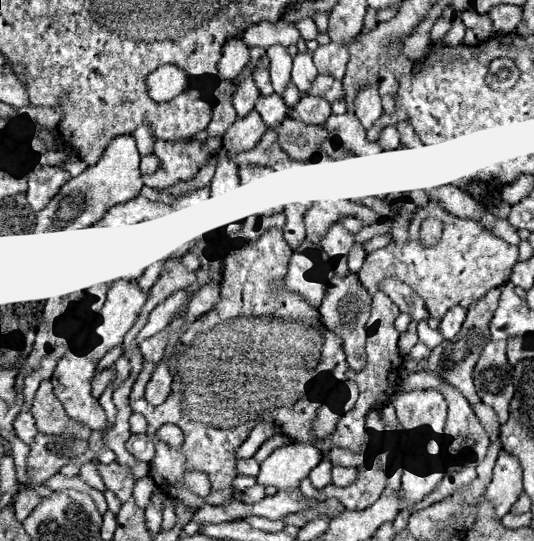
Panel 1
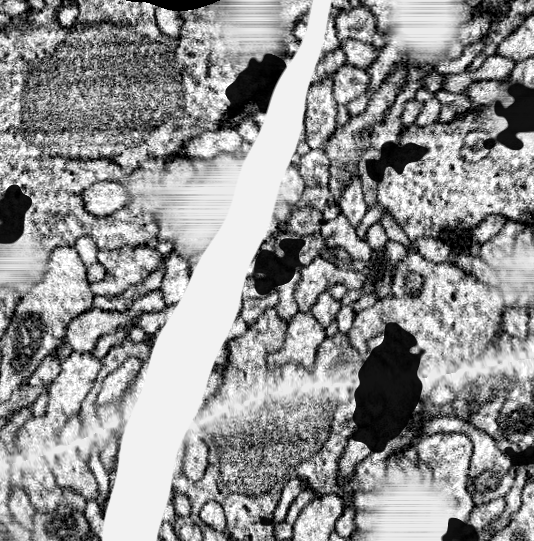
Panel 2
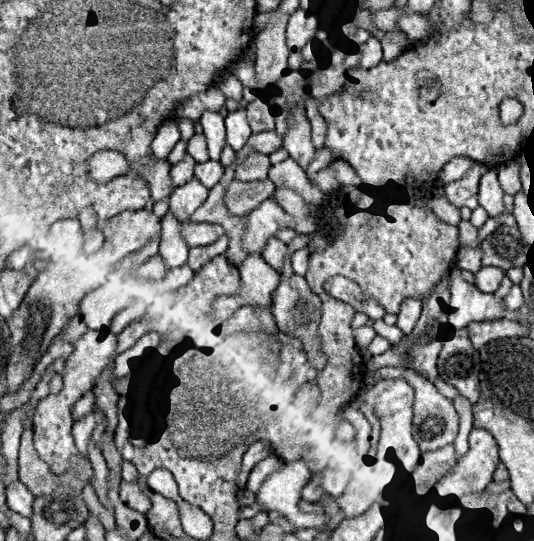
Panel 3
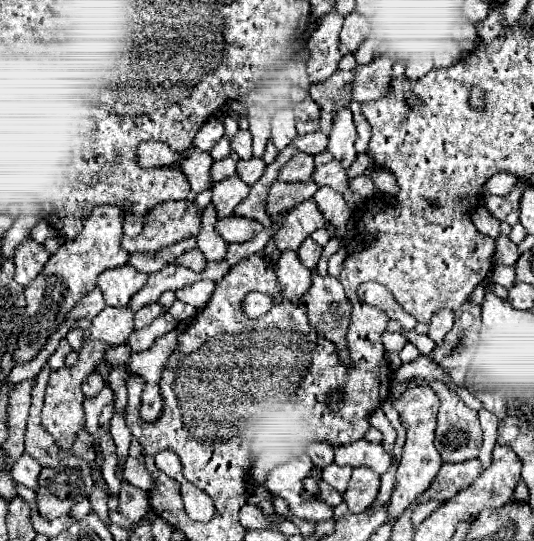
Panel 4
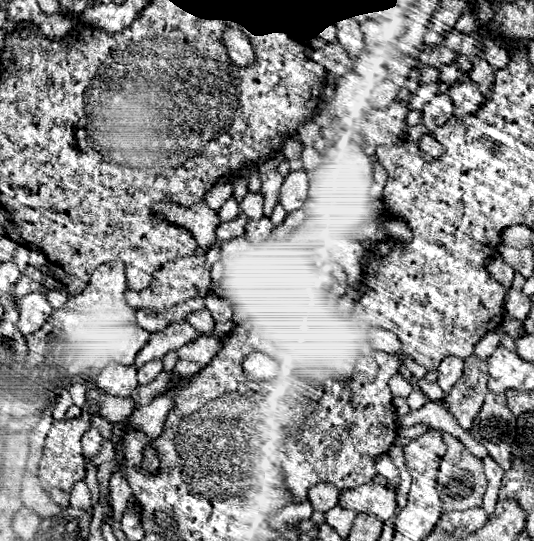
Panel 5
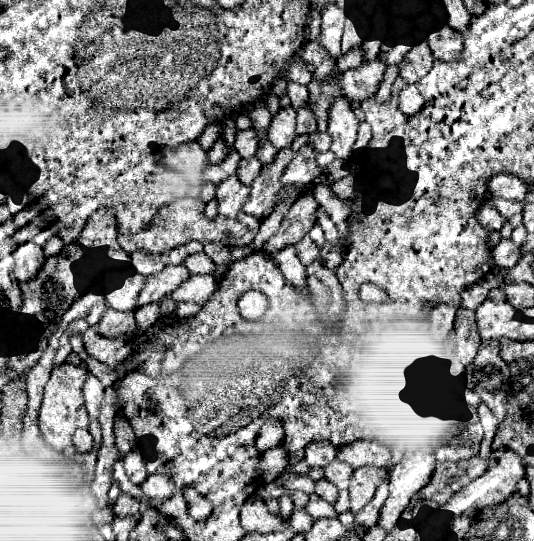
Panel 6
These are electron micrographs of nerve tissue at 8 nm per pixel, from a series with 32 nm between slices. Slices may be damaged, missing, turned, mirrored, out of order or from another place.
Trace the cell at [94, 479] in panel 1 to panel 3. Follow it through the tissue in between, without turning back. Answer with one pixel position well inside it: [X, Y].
[95, 530]

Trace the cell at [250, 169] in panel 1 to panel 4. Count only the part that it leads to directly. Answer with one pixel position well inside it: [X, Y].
[233, 229]

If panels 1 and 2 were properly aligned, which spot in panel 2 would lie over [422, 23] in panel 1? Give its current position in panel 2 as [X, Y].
[394, 109]

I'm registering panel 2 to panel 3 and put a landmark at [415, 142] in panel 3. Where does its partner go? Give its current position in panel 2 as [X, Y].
[453, 199]

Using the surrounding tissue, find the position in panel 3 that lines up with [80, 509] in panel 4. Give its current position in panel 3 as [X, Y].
[78, 535]

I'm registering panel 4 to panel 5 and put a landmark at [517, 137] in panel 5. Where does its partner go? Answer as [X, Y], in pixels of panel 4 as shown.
[499, 86]

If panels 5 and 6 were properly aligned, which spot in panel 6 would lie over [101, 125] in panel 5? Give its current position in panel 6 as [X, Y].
[88, 71]

